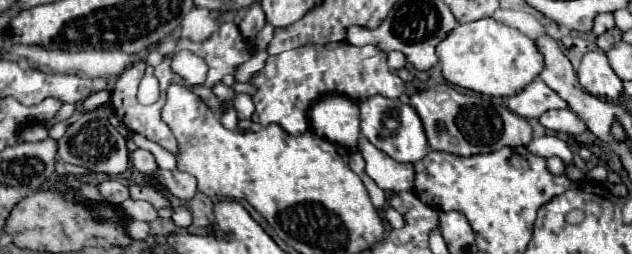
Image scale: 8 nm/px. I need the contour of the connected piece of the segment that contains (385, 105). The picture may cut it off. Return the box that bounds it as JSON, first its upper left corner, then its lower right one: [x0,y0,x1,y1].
[359,95,429,163]

